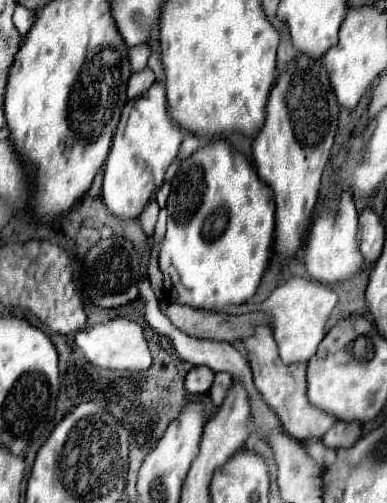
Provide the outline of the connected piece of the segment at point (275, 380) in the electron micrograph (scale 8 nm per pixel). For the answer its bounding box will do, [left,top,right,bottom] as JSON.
[242,326,336,440]

